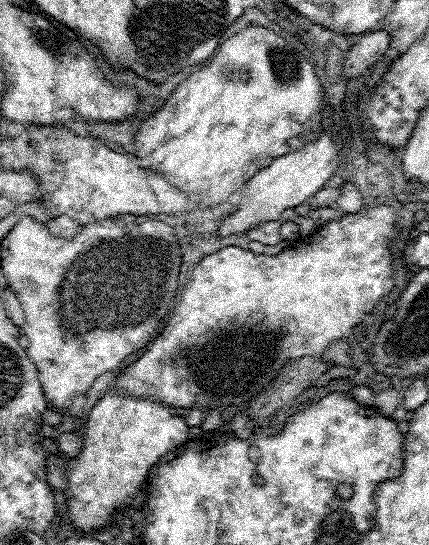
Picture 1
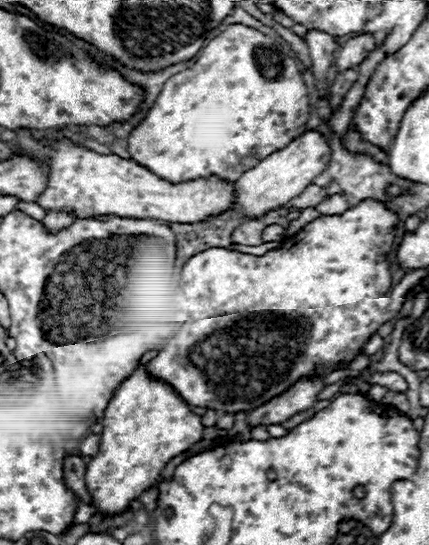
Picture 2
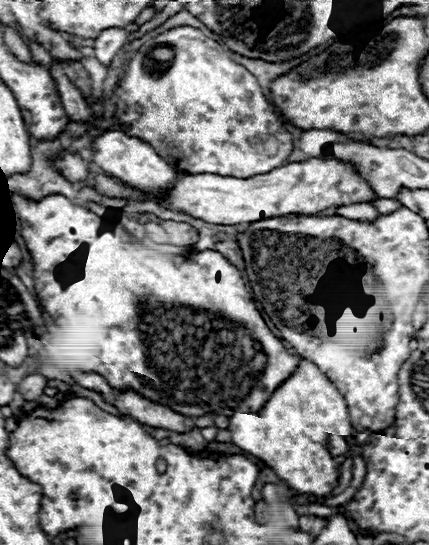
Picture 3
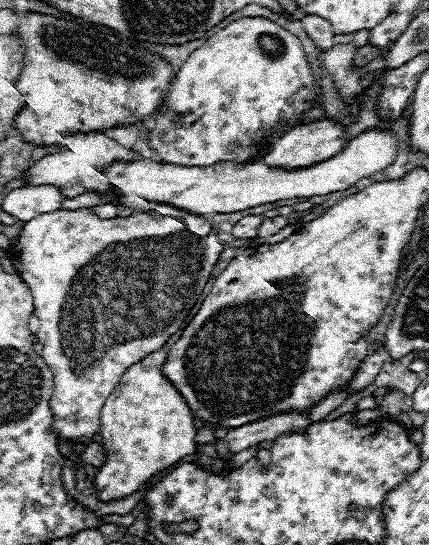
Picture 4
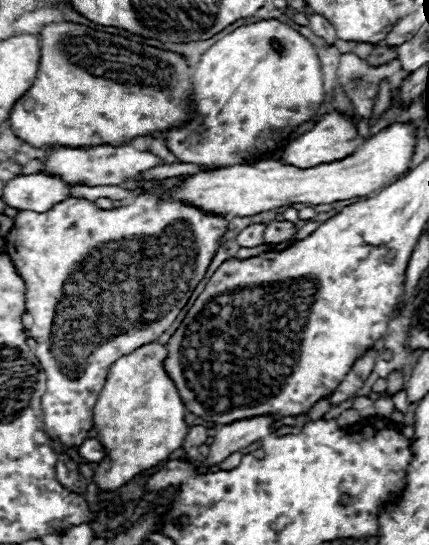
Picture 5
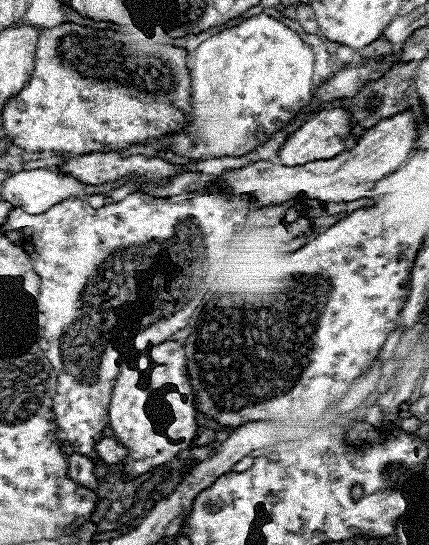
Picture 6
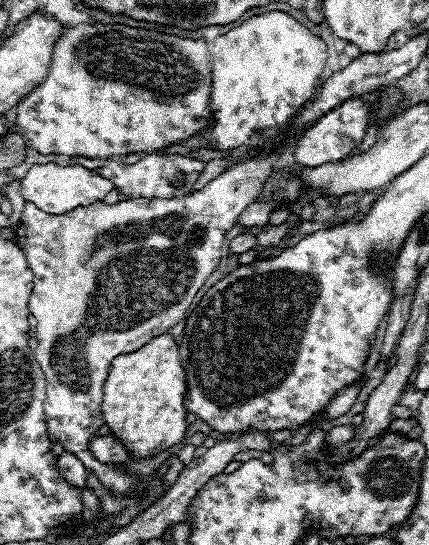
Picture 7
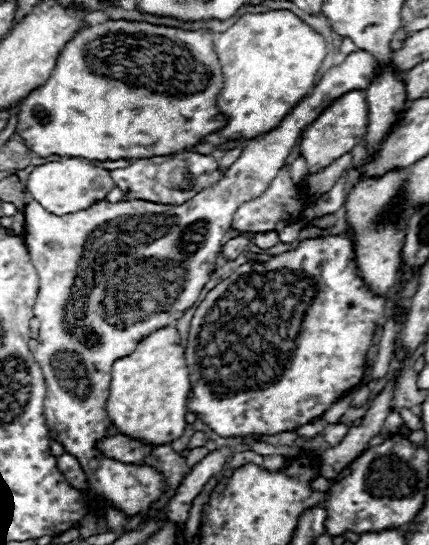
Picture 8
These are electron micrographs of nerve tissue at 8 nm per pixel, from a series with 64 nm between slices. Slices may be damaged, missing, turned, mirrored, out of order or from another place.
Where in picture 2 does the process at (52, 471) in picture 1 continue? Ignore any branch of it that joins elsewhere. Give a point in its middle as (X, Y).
(74, 470)

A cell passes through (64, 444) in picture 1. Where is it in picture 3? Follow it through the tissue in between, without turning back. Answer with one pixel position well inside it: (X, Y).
(337, 444)

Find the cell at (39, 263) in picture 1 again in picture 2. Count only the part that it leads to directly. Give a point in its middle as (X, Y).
(77, 299)

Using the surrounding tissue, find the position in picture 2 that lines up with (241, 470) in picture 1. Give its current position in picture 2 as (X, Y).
(256, 468)

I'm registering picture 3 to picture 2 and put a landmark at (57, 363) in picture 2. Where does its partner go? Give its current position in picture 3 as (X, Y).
(398, 368)

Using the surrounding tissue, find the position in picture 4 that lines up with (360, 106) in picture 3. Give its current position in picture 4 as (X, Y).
(71, 97)

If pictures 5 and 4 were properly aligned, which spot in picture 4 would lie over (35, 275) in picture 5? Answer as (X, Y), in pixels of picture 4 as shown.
(44, 281)

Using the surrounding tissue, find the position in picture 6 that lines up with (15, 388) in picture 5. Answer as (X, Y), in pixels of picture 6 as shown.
(26, 388)

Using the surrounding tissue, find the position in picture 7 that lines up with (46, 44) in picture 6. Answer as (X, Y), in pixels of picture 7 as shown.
(57, 44)

